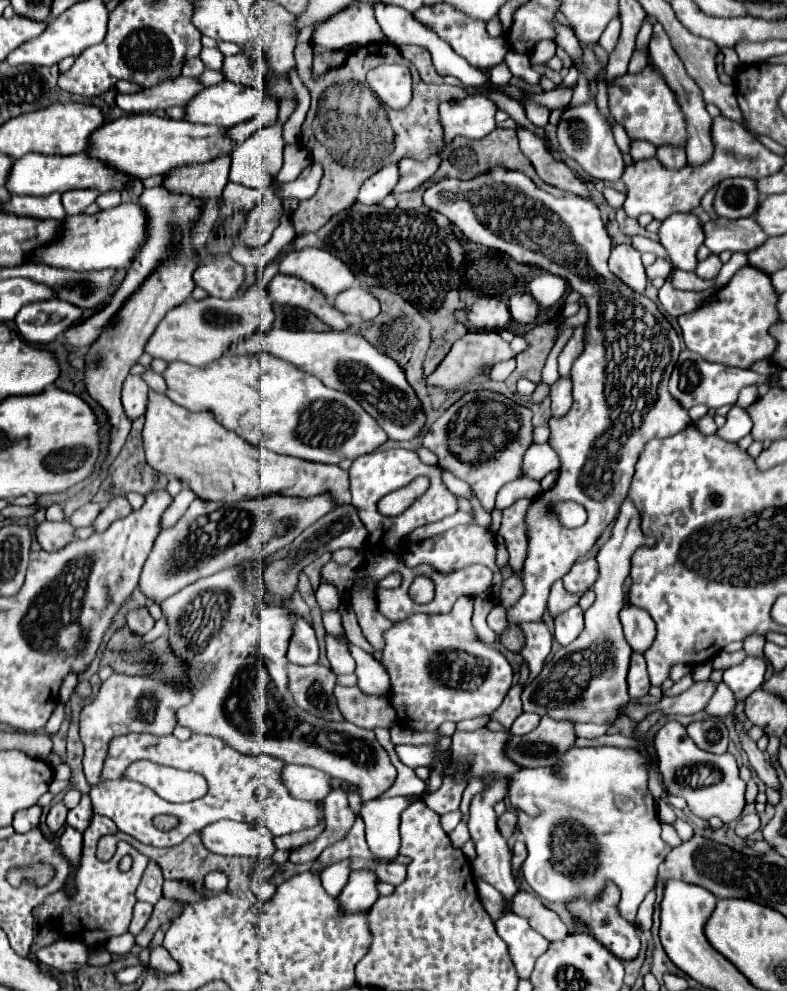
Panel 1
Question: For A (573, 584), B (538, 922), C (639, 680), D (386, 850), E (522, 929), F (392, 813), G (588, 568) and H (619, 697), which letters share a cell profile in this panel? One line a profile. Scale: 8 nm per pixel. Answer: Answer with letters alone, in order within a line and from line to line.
A G
B
C
D F
E
H

